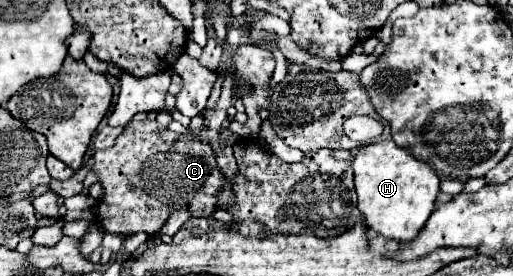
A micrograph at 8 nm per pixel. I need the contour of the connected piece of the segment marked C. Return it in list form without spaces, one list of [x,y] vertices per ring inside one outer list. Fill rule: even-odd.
[[[132,121],[116,145],[92,155],[92,171],[100,175],[104,197],[98,201],[98,221],[104,231],[118,235],[148,233],[156,235],[168,217],[178,209],[190,209],[190,217],[210,217],[218,209],[218,193],[222,191],[226,177],[216,165],[216,155],[210,141],[190,137],[188,133],[174,133],[168,127],[158,127],[156,121]]]

